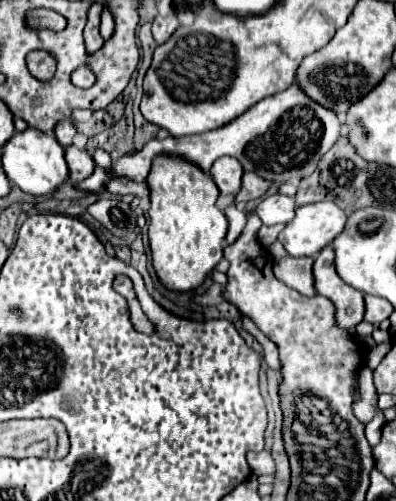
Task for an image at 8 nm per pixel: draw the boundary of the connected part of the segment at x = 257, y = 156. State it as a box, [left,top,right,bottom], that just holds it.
[112,82,340,184]

